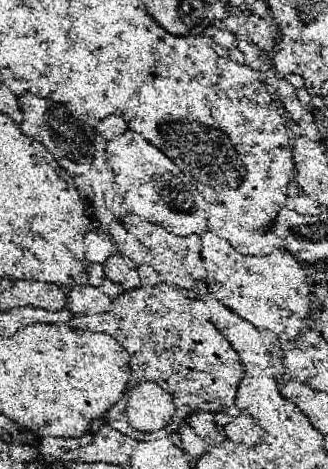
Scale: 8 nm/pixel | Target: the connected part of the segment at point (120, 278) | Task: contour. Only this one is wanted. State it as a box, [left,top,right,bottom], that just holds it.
[105,256,125,284]

